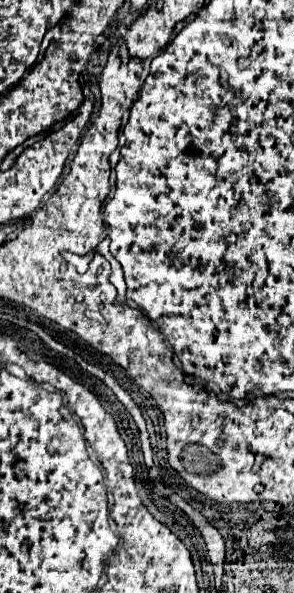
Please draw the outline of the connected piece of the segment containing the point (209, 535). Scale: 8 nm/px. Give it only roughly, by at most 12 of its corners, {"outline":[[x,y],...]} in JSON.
{"outline":[[171,497],[199,529],[213,565],[223,563],[225,543],[211,523],[189,503]]}

